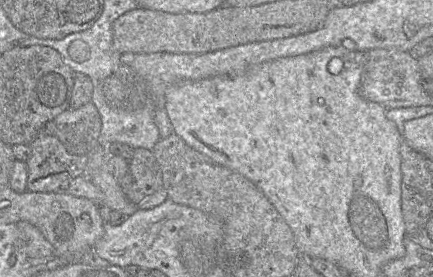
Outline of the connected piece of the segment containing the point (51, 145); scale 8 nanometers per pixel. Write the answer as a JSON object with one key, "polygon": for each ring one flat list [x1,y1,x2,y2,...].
{"polygon":[[55,135,37,136,30,144,31,155,26,162,26,190,30,192,58,192,61,185,73,178,83,176,87,165,87,155,69,153]]}

